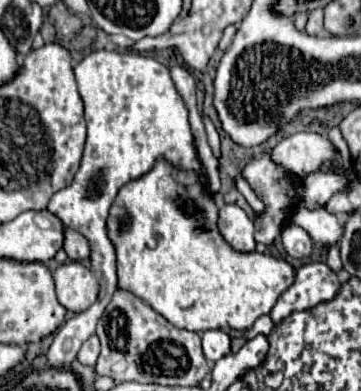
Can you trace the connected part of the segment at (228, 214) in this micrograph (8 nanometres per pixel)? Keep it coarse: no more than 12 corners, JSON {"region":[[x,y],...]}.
{"region":[[224,204],[220,234],[238,252],[252,252],[254,224],[236,204]]}

